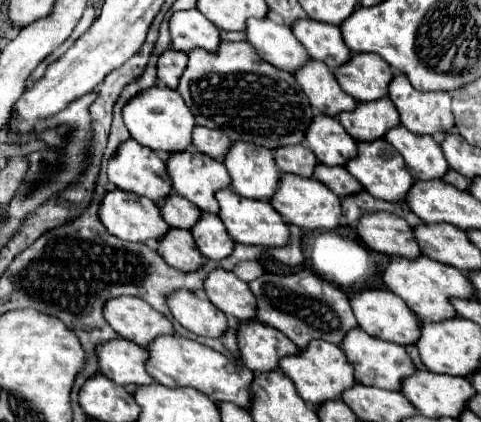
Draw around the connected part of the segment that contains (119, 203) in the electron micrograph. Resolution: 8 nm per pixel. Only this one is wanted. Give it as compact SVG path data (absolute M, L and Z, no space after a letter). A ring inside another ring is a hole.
M120 189L108 191L102 205L100 205L100 221L104 227L116 235L122 241L138 241L146 243L148 239L162 239L164 233L168 233L168 223L162 219L162 213L154 201L148 201L146 197L136 197L136 193L124 193Z

